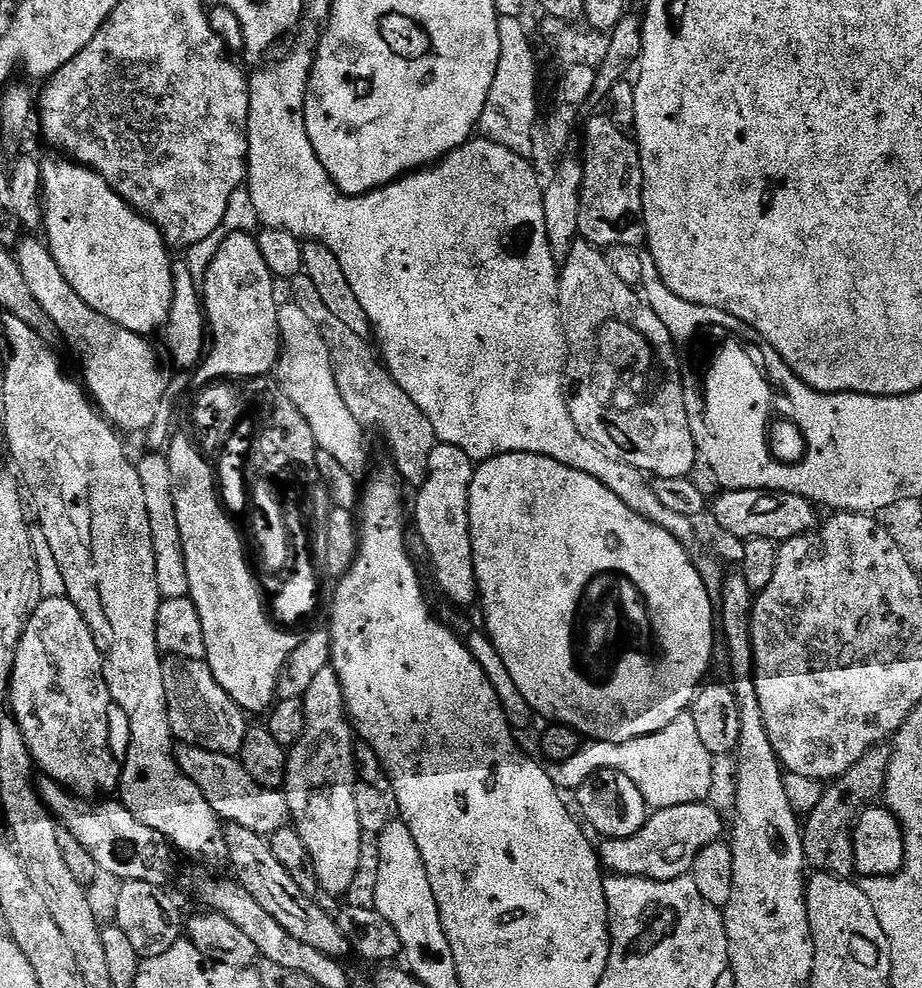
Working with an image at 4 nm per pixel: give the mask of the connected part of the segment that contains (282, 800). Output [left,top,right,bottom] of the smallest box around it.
[174,746,289,838]

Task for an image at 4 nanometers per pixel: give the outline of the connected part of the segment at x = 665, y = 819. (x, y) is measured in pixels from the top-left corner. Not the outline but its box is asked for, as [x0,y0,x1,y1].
[598,802,724,880]

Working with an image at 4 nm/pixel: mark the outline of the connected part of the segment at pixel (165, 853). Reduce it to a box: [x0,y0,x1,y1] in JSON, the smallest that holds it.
[38,778,173,885]

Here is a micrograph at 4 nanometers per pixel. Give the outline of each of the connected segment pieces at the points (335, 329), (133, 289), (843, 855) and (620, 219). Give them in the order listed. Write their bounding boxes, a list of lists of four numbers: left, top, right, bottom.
[[290,274,438,486],[40,158,174,337],[802,745,892,879],[578,118,646,249]]

